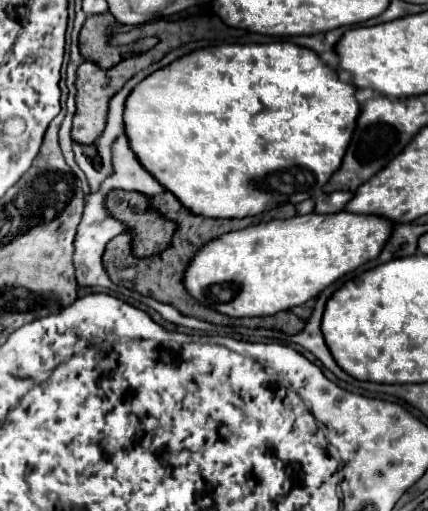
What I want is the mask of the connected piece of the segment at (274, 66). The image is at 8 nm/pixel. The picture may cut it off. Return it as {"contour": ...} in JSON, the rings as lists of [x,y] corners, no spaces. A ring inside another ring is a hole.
{"contour":[[[262,43],[262,45],[218,45],[218,47],[204,47],[204,49],[196,49],[176,61],[172,61],[170,65],[154,71],[152,75],[148,75],[144,81],[140,81],[132,93],[128,95],[126,103],[124,103],[124,133],[128,137],[130,149],[136,155],[136,159],[140,161],[140,165],[144,165],[144,169],[148,169],[148,173],[152,173],[152,177],[156,177],[156,181],[160,181],[160,185],[164,185],[166,191],[170,191],[176,199],[180,199],[180,203],[190,209],[196,215],[202,217],[214,217],[214,219],[232,219],[232,217],[248,217],[248,215],[258,215],[262,211],[274,209],[282,203],[302,203],[306,199],[314,199],[316,195],[322,193],[324,181],[328,181],[328,177],[338,169],[348,141],[352,137],[352,131],[356,127],[356,117],[358,117],[358,101],[354,97],[354,87],[348,83],[342,83],[336,73],[332,69],[328,69],[320,57],[306,47],[298,47],[294,43]]]}

